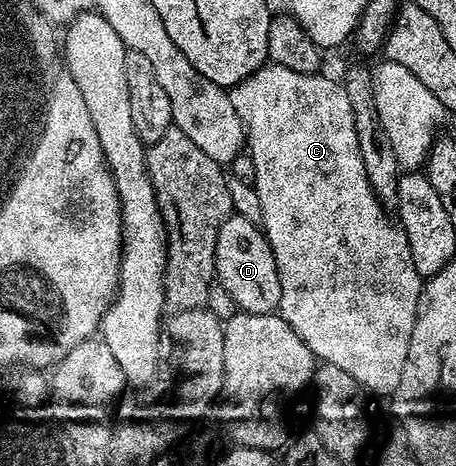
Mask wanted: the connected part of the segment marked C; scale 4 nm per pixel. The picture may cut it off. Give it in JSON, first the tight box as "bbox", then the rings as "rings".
{"bbox":[226,63,422,394],"rings":[[[265,63],[250,74],[244,81],[231,86],[226,93],[226,101],[236,112],[235,120],[243,125],[246,134],[246,145],[254,163],[256,198],[260,204],[260,221],[264,235],[267,237],[274,263],[278,271],[278,279],[282,287],[278,315],[290,327],[306,347],[310,347],[317,362],[342,367],[346,375],[354,375],[361,389],[372,393],[391,394],[399,381],[403,361],[406,359],[407,345],[412,338],[416,322],[416,308],[422,288],[422,278],[414,271],[414,259],[410,255],[410,243],[404,230],[399,228],[395,220],[387,217],[385,206],[374,195],[370,187],[370,179],[366,179],[366,167],[362,167],[362,151],[358,147],[358,131],[354,131],[354,115],[350,111],[350,99],[346,95],[343,84],[339,80],[331,81],[320,73],[299,73],[290,71],[290,67],[282,67]]]}

